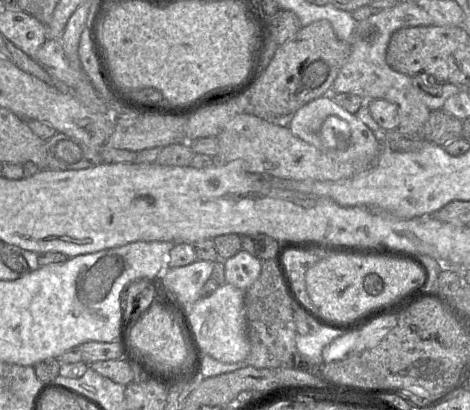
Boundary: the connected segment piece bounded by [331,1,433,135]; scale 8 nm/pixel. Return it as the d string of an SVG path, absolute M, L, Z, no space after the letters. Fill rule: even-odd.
M399 1L395 6L374 12L368 18L358 21L352 34L351 51L341 67L332 87L332 95L350 93L366 101L384 99L398 107L400 123L397 130L409 135L422 135L423 127L431 110L421 101L413 87L412 78L394 71L386 62L386 50L392 34L406 27L429 26L432 19L421 3Z

